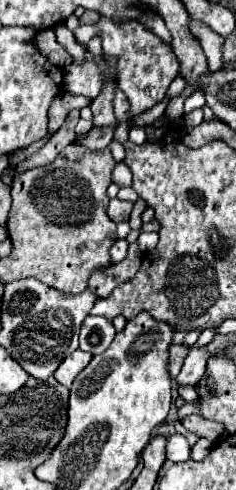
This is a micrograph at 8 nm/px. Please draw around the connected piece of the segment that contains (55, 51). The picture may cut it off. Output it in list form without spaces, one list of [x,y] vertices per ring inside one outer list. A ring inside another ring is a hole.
[[[45,29],[45,31],[37,33],[35,37],[31,37],[29,41],[39,49],[41,55],[45,55],[57,67],[67,67],[73,61],[71,55],[57,43],[53,29]]]

